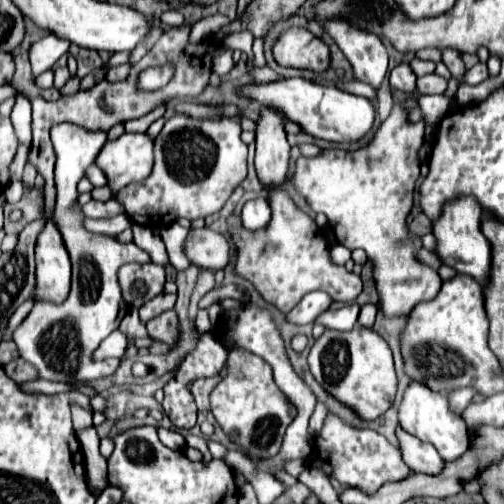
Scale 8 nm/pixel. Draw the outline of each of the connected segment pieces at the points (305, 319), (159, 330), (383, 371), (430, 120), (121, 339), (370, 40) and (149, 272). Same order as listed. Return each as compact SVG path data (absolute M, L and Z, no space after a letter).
M310 292L306 294L294 310L288 312L288 322L292 324L314 324L316 316L324 310L328 310L332 304L330 296L326 292Z
M172 310L162 312L160 316L152 318L146 324L146 328L148 328L150 338L162 340L164 344L168 344L172 348L176 338L178 338L178 318L176 318L176 312L172 312Z
M356 324L348 332L326 330L312 346L308 354L310 372L314 378L340 402L348 404L364 420L382 416L396 396L396 374L392 362L392 350L386 340L372 328Z
M440 94L440 96L420 96L418 104L422 108L424 122L426 124L438 124L446 116L446 112L452 104L452 98L444 96L444 94Z
M114 330L108 338L106 338L106 348L98 348L94 352L94 358L110 358L110 356L116 356L116 358L122 358L126 350L126 334L120 332L120 330Z
M324 20L322 26L338 42L340 50L346 54L354 68L354 78L380 90L388 74L388 54L382 40L374 34L366 34L346 20Z
M124 264L118 272L122 296L130 308L140 308L164 290L166 272L162 264Z

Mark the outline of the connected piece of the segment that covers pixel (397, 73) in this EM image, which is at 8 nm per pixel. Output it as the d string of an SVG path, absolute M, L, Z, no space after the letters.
M400 64L390 72L390 86L402 92L412 92L416 88L416 74L412 72L410 64Z

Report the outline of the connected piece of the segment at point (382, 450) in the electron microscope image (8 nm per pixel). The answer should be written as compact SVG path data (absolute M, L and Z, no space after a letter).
M336 414L326 416L324 426L316 438L316 452L318 452L318 462L320 462L316 466L328 478L336 478L340 484L348 488L358 488L368 494L378 492L382 484L406 480L406 476L414 472L406 468L400 448L392 446L382 434L370 428L354 428Z

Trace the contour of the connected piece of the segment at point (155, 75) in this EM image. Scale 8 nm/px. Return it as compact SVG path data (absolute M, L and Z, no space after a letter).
M164 66L164 68L148 68L139 76L138 87L142 90L153 91L160 89L172 78L172 68Z

